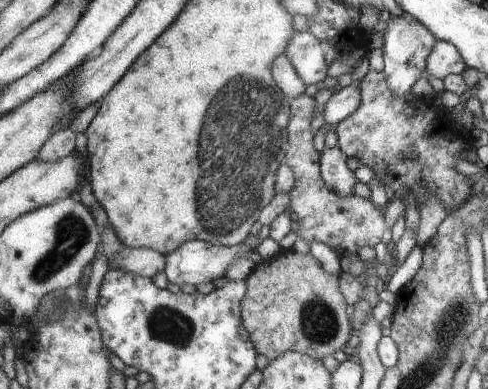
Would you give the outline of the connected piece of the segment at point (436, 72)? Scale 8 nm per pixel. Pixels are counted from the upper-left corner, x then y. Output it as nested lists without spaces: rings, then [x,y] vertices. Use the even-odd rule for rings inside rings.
[[[434,41],[426,63],[424,63],[424,77],[442,79],[450,74],[461,74],[466,63],[457,47],[445,41]]]

